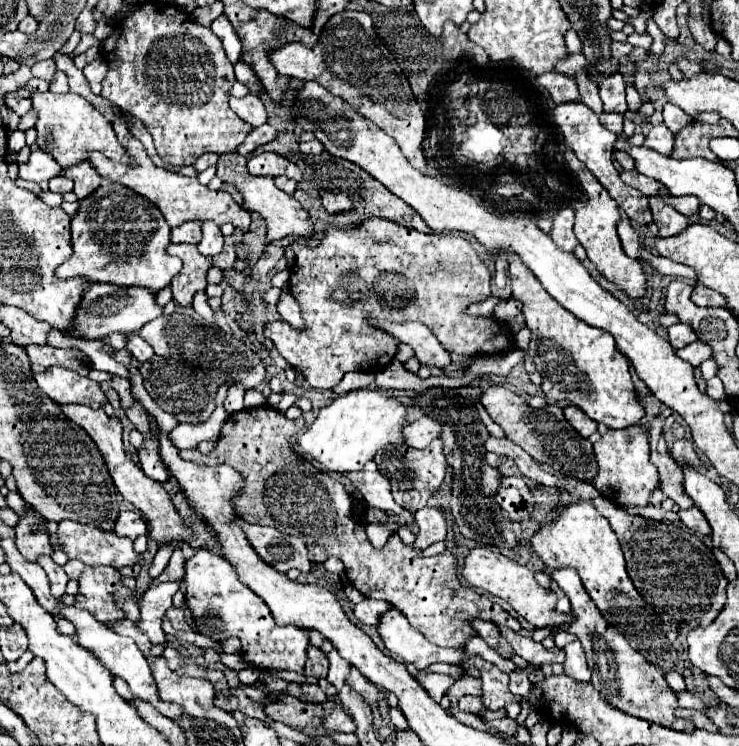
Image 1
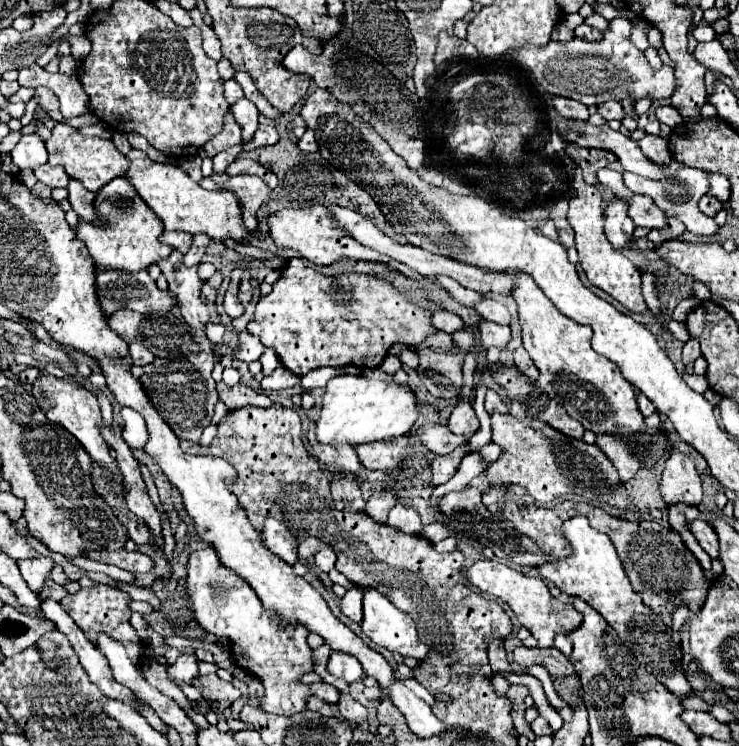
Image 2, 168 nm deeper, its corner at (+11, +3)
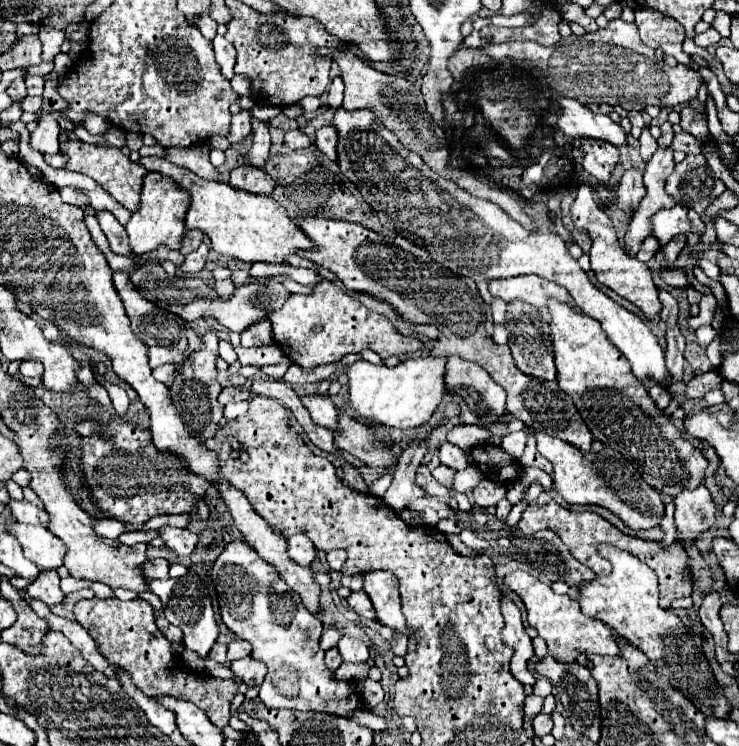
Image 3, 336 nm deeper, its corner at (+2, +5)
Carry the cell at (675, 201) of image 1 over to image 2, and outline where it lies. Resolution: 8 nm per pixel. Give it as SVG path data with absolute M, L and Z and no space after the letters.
M684 167L680 171L680 181L676 177L668 177L668 179L660 179L660 181L652 181L652 179L644 179L636 173L622 173L624 177L624 185L630 189L630 191L636 191L640 195L648 195L650 199L654 199L654 203L664 209L664 213L668 217L676 217L678 221L682 221L686 225L686 229L690 233L696 233L696 235L712 235L718 231L718 225L714 223L712 217L706 217L700 209L698 209L698 201L700 197L708 191L708 179L706 179L706 173L700 171L700 169L692 169L692 167Z

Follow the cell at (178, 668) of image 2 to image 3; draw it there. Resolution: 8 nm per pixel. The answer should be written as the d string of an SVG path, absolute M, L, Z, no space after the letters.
M183 575L179 579L165 579L165 581L149 581L151 591L161 599L165 617L171 625L177 625L185 635L185 647L193 649L199 657L207 657L209 649L217 641L219 627L215 621L215 611L211 603L211 595L207 591L207 585L201 581L199 575Z

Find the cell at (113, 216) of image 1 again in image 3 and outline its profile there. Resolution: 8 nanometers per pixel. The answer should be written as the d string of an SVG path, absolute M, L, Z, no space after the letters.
M147 173L143 189L141 189L141 211L131 215L131 221L125 225L129 235L131 251L137 255L155 251L159 245L169 245L171 249L179 249L181 237L185 235L185 213L189 209L191 197L177 183L161 173Z

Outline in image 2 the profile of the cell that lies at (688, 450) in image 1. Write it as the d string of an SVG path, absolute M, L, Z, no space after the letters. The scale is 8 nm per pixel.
M674 451L666 459L666 467L660 479L660 493L668 505L672 503L698 505L702 501L700 477L688 455Z

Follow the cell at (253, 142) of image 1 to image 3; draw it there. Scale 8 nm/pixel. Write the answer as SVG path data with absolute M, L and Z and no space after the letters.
M291 129L291 131L287 131L285 133L285 145L289 147L289 149L305 149L305 147L309 147L313 141L303 133L303 131L299 131L299 129Z

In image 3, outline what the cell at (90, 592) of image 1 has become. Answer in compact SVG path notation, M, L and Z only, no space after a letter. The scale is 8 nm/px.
M117 597L113 599L83 599L73 607L73 613L77 621L89 631L93 641L97 643L101 655L125 669L133 683L149 697L159 697L159 695L169 695L175 699L185 699L195 705L199 705L209 721L213 725L227 727L229 725L229 705L233 697L239 691L239 685L233 679L219 679L211 675L197 675L185 665L179 665L177 657L171 655L171 645L165 641L165 637L159 633L155 625L155 615L153 609L147 601L135 599L135 601L119 601Z

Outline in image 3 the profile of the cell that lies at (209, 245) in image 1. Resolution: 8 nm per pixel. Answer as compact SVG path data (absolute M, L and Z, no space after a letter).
M203 243L199 249L195 249L193 253L189 253L183 261L183 265L179 267L183 273L189 273L189 275L197 275L205 263L207 263L207 253L209 253L209 247Z

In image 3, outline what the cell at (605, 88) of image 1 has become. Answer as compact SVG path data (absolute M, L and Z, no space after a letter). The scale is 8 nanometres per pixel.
M629 111L629 121L631 121L631 125L633 125L631 135L633 135L635 139L639 139L641 131L643 131L643 127L645 127L645 121L643 121L641 113L637 113L637 111Z

